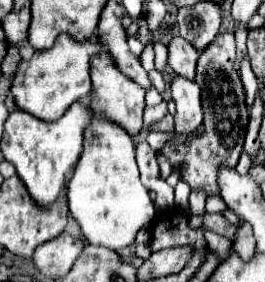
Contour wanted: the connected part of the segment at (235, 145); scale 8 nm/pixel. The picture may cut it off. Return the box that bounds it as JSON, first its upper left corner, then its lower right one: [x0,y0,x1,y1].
[162,34,248,194]

